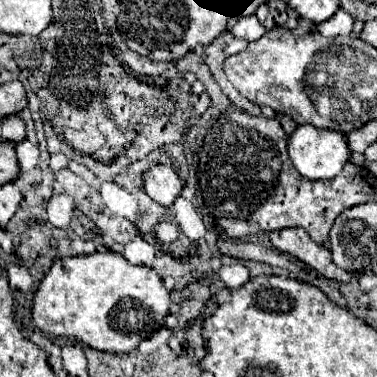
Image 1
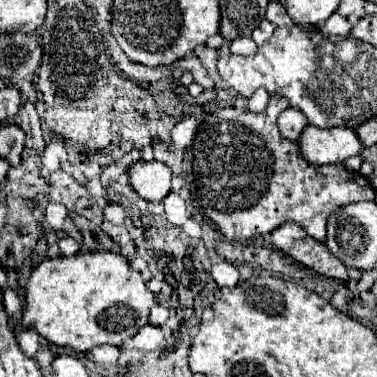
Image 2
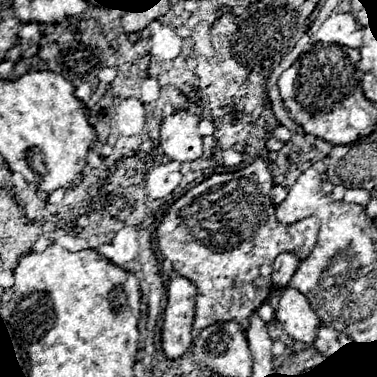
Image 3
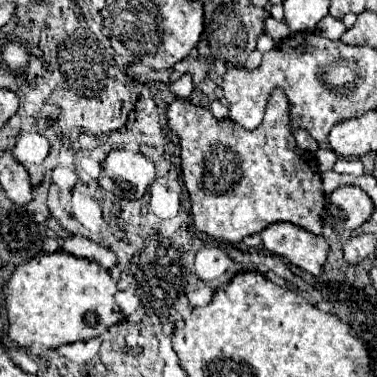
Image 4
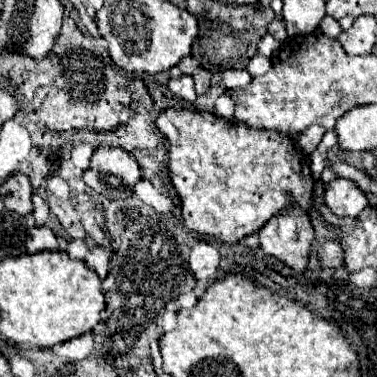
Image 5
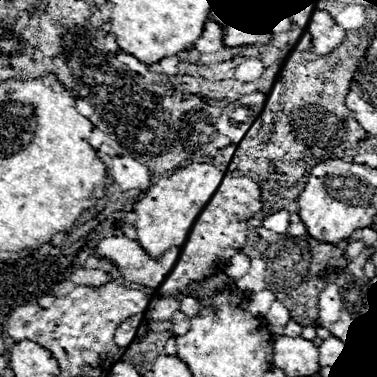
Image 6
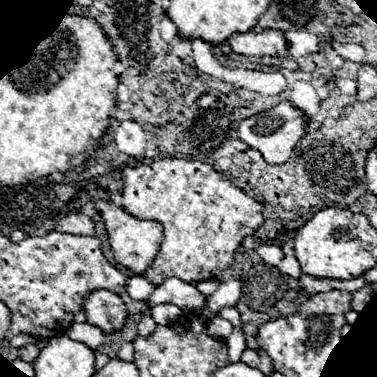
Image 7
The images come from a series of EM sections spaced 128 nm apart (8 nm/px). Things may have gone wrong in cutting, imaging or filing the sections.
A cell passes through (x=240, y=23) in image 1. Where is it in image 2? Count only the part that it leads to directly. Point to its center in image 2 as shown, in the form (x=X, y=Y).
(x=244, y=46)

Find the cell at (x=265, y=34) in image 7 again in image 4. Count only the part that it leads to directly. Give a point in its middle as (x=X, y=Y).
(x=14, y=179)

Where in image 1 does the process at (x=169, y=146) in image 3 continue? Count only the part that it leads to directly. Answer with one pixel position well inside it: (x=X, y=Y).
(x=161, y=183)

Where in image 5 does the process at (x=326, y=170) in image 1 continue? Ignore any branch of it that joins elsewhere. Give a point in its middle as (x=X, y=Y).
(x=373, y=126)

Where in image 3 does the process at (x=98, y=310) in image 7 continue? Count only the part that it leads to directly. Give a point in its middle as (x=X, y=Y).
(x=222, y=348)

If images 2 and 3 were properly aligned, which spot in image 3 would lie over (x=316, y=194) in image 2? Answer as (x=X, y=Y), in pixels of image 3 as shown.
(x=234, y=308)

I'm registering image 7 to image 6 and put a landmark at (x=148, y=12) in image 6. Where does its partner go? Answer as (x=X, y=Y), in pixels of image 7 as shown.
(x=198, y=3)

